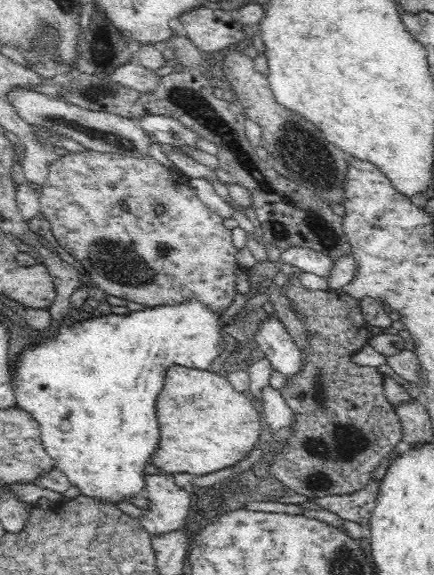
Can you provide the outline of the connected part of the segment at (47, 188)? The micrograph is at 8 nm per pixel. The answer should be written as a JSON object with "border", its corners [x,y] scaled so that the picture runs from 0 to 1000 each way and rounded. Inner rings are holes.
{"border":[[[214,261],[157,264],[147,273],[120,282],[106,322],[97,327],[97,343],[90,344],[92,370],[118,390],[120,412],[187,457],[210,485],[210,494],[244,511],[329,527],[343,534],[408,530],[435,520],[435,513],[408,503],[408,478],[399,482],[399,475],[422,468],[417,471],[422,485],[431,485],[426,468],[440,468],[435,475],[445,475],[449,468],[449,496],[440,492],[440,499],[449,499],[449,513],[440,510],[440,517],[470,527],[484,541],[509,544],[532,532],[532,523],[548,513],[541,503],[541,482],[528,485],[528,468],[548,464],[541,454],[548,435],[537,428],[535,403],[516,395],[512,377],[459,346],[429,311],[403,303],[346,268],[286,273],[283,268]],[[242,423],[283,423],[306,430],[306,437],[316,437],[366,482],[339,499],[293,499],[242,485],[210,464],[210,450],[219,450],[219,433],[242,430]],[[482,461],[505,461],[509,464],[509,468],[500,464],[505,475],[486,475],[491,468],[482,468]],[[463,478],[482,478],[491,489],[486,492],[463,489]]]}

